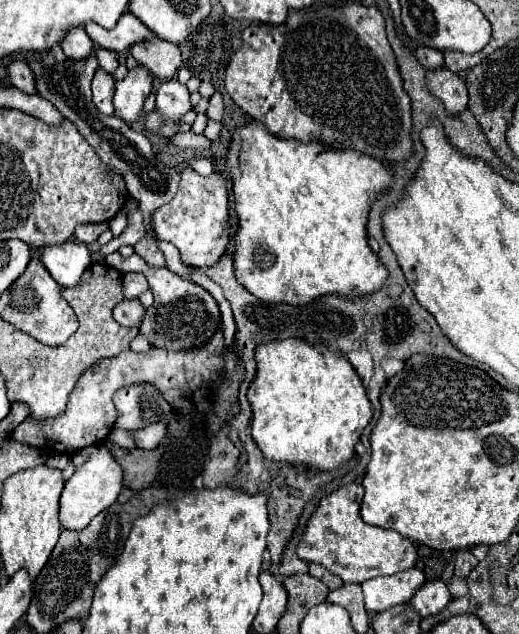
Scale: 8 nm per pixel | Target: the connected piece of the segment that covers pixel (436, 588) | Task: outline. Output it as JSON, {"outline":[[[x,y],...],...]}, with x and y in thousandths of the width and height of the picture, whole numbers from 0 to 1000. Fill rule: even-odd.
{"outline":[[[825,915],[817,918],[817,924],[809,924],[790,953],[802,956],[802,962],[809,965],[809,972],[829,972],[836,965],[848,965],[863,950],[867,950],[867,934],[859,927],[859,921],[852,915]]]}

